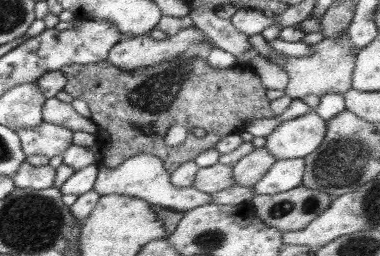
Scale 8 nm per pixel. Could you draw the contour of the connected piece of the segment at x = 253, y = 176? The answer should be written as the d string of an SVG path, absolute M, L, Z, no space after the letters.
M266 148L254 149L248 156L244 156L236 165L232 166L235 184L254 186L276 161L276 158Z

